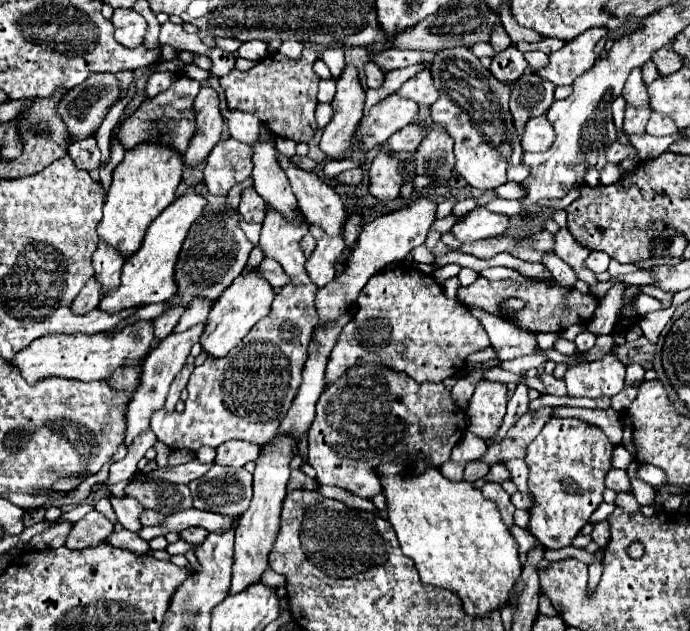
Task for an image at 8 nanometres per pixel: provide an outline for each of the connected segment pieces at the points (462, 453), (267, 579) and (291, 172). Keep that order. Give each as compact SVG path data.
M466 431L461 440L454 446L450 459L455 462L479 460L487 451L487 446L472 432Z
M270 568L264 572L262 582L264 582L266 586L276 586L276 588L280 588L280 586L284 588L284 584L286 584L286 580L284 580L280 574L276 574L274 570L270 570Z
M278 152L276 160L286 172L292 192L298 200L298 208L308 218L308 222L324 228L324 232L330 236L340 236L340 228L346 220L340 196L324 182L324 178L296 166L290 156Z

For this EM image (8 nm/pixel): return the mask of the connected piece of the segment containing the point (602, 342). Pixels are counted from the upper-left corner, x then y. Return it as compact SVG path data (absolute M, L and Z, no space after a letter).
M610 334L598 335L594 347L585 353L583 359L589 362L601 359L612 351L614 345L615 342Z

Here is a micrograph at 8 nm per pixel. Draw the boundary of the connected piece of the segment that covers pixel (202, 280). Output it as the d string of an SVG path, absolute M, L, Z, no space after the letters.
M200 182L196 186L196 192L206 196L208 204L204 208L204 214L192 224L192 228L182 244L182 250L178 254L178 260L176 260L174 280L176 280L178 290L174 296L178 296L180 302L176 306L170 306L166 312L162 312L158 318L152 320L156 346L172 332L172 328L178 324L180 316L190 306L192 300L196 300L196 298L204 298L208 302L218 300L220 294L232 284L232 280L242 272L242 268L248 262L248 254L254 248L250 244L250 240L246 238L246 234L242 232L242 228L238 226L238 212L224 210L224 204L226 204L224 196L212 196L204 182Z

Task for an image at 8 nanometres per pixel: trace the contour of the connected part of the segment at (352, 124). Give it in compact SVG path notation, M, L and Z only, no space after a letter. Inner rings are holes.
M346 66L340 78L336 78L336 96L332 100L334 118L324 128L320 148L328 156L338 156L350 150L348 140L352 140L352 132L360 122L364 110L364 88L358 78L358 70L354 66Z

